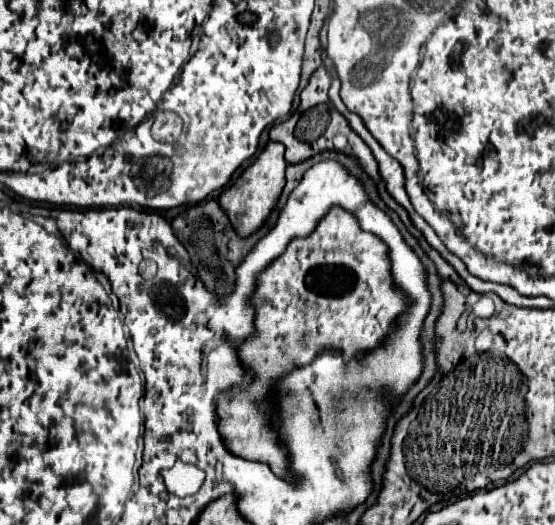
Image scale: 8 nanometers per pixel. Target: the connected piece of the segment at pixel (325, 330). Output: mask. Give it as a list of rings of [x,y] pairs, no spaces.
[[[333,207],[319,221],[317,229],[309,237],[295,237],[293,241],[289,241],[285,253],[281,253],[281,257],[277,257],[257,275],[257,285],[251,295],[251,303],[255,307],[255,331],[245,339],[245,345],[237,349],[237,357],[245,369],[253,371],[253,381],[247,387],[229,389],[217,395],[217,425],[221,441],[225,441],[225,447],[233,455],[263,461],[271,467],[277,477],[295,481],[289,469],[289,453],[281,445],[279,429],[273,423],[279,411],[279,381],[287,377],[293,369],[313,363],[313,359],[323,349],[339,351],[343,361],[361,361],[365,353],[385,343],[397,319],[407,311],[409,297],[405,297],[405,293],[393,283],[387,245],[373,233],[363,231],[357,225],[353,213],[341,207]]]

